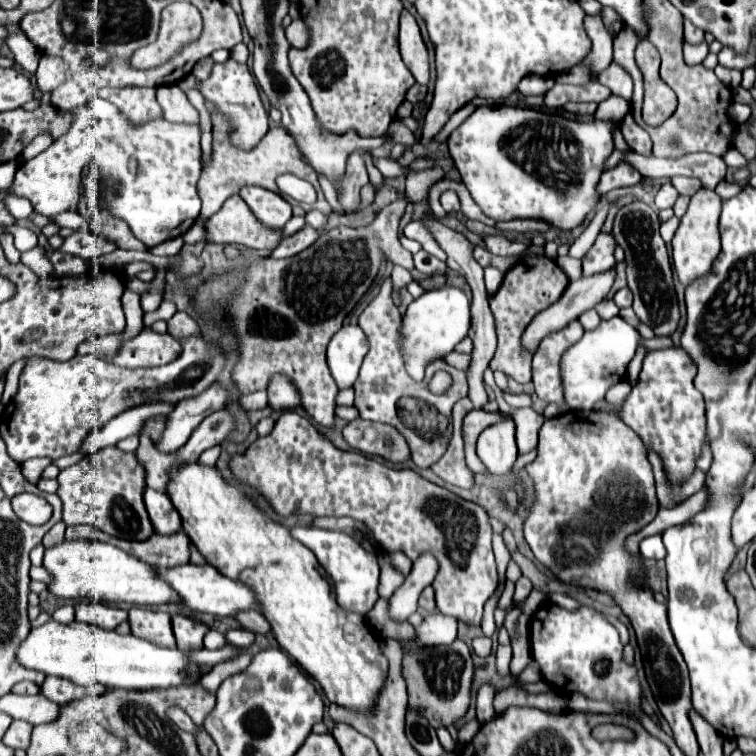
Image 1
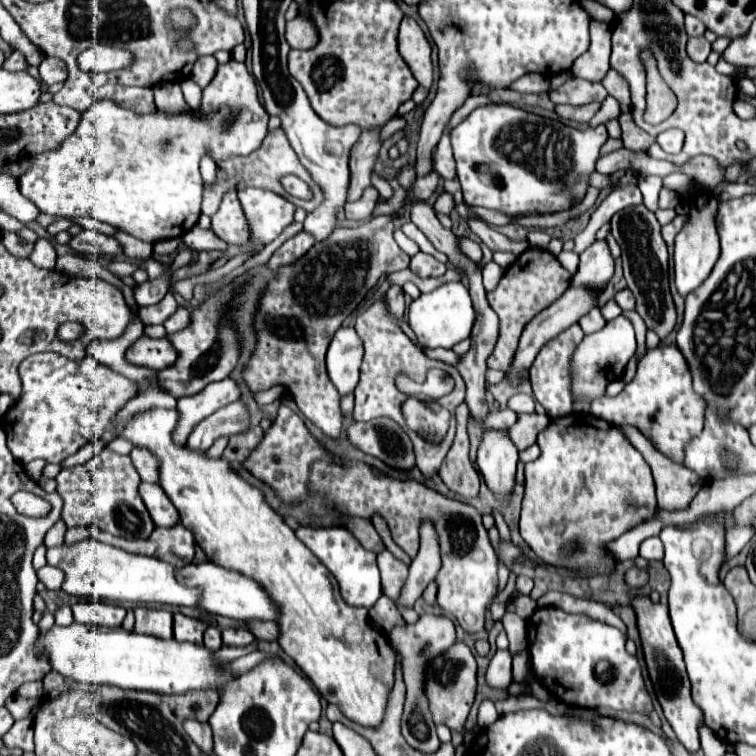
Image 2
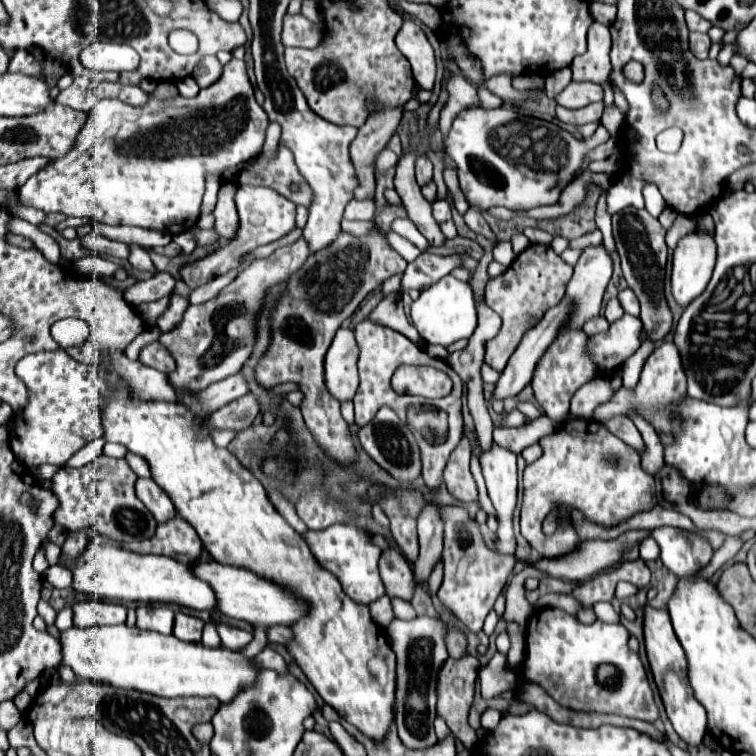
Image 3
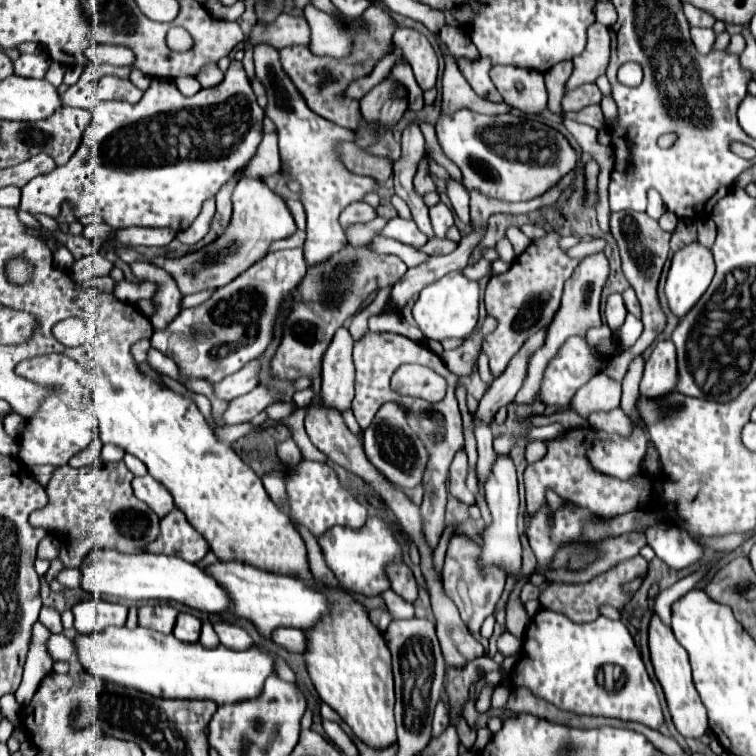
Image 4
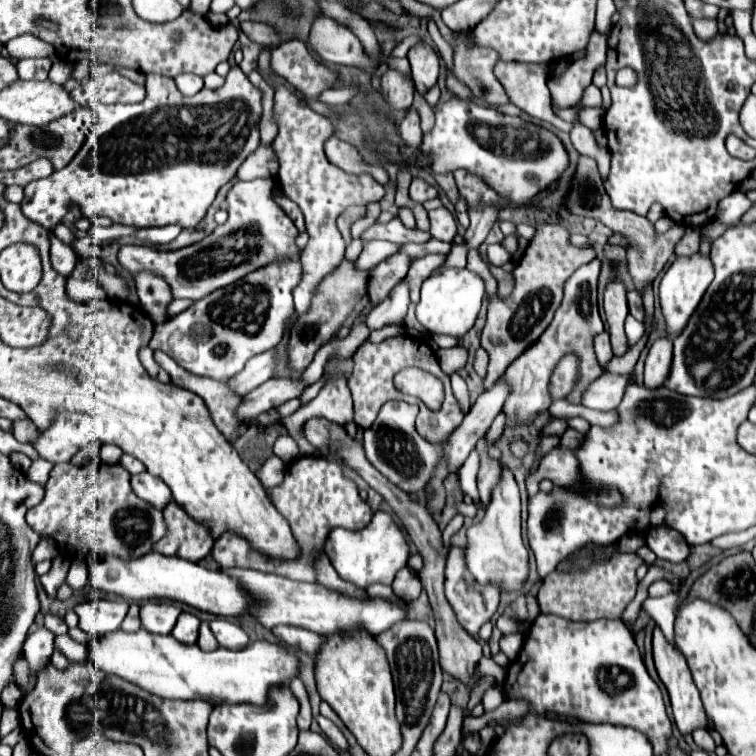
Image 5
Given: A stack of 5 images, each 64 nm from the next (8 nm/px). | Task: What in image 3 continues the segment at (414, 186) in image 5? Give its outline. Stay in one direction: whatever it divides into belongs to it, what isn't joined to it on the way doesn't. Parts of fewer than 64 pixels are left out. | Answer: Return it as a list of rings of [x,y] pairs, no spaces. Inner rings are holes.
[[[420,154],[416,160],[416,182],[418,186],[426,186],[432,180],[432,162],[426,154]]]

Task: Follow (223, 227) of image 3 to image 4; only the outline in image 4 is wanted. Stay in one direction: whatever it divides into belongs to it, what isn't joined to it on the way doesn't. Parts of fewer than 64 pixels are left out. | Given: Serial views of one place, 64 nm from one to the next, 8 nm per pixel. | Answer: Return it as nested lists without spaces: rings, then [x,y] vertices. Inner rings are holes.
[[[236,178],[228,180],[228,184],[224,184],[220,188],[220,192],[216,194],[216,212],[222,214],[222,220],[220,224],[226,226],[230,222],[230,214],[232,214],[232,202],[230,202],[230,194],[232,194],[232,188],[236,186]]]

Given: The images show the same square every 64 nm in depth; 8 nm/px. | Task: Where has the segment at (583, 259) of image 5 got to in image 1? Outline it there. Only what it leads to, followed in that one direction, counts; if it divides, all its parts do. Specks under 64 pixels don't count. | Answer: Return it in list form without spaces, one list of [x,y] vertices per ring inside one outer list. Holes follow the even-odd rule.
[[[524,256],[506,272],[498,292],[490,296],[490,310],[496,318],[496,334],[498,334],[498,350],[490,360],[492,370],[500,370],[520,384],[532,380],[532,372],[530,372],[532,356],[522,350],[520,336],[524,328],[530,324],[530,320],[536,316],[536,312],[560,300],[566,286],[568,286],[568,276],[548,256]]]

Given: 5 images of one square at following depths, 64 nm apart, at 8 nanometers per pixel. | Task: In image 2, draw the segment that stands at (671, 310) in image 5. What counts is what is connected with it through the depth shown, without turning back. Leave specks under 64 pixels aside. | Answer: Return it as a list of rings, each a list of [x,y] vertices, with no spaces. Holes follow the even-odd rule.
[[[710,194],[710,198],[708,196],[698,198],[698,202],[694,202],[692,208],[690,208],[688,224],[676,236],[676,244],[674,244],[674,282],[676,282],[678,294],[682,298],[686,298],[696,288],[700,288],[700,284],[710,276],[712,266],[718,260],[720,244],[718,244],[718,234],[716,234],[716,224],[714,224],[716,204],[718,204],[718,200],[712,194]]]

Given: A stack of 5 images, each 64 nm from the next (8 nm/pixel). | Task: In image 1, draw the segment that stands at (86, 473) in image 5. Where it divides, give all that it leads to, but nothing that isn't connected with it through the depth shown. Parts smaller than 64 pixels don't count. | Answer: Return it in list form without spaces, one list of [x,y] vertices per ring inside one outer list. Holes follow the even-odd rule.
[[[104,448],[86,456],[82,462],[60,470],[58,496],[64,502],[66,526],[90,524],[106,534],[124,540],[146,540],[154,534],[152,522],[142,502],[144,470],[140,468],[134,452],[122,452],[118,448]]]

